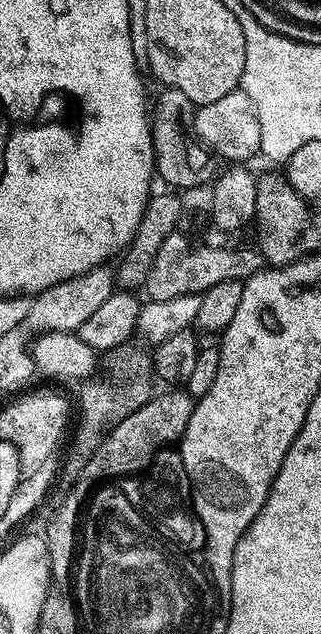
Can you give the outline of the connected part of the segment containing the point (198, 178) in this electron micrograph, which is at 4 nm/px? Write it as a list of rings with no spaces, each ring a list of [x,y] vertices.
[[[163,87],[162,93],[152,100],[152,119],[150,122],[150,133],[154,143],[154,171],[159,181],[171,184],[174,188],[198,188],[201,184],[209,185],[215,179],[216,163],[215,157],[209,148],[202,143],[194,134],[194,113],[196,105],[190,101],[188,94],[180,94],[180,90]]]

